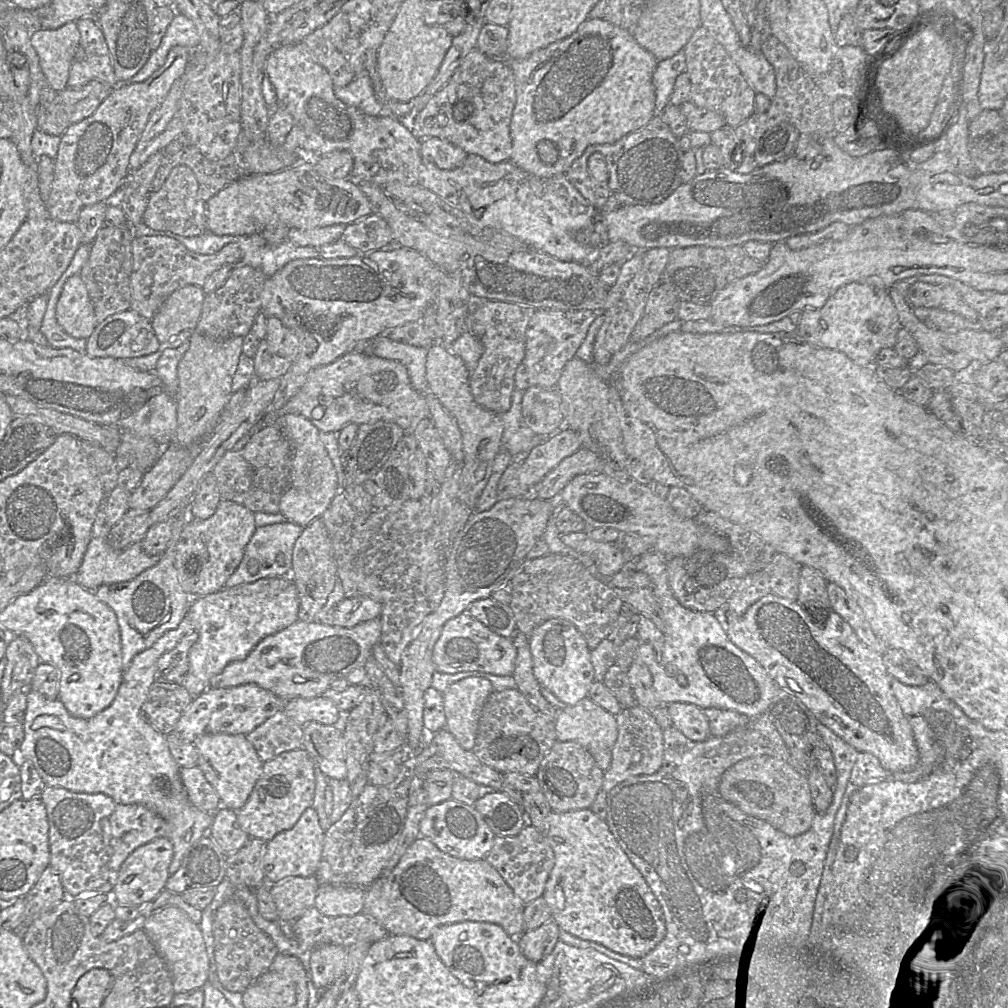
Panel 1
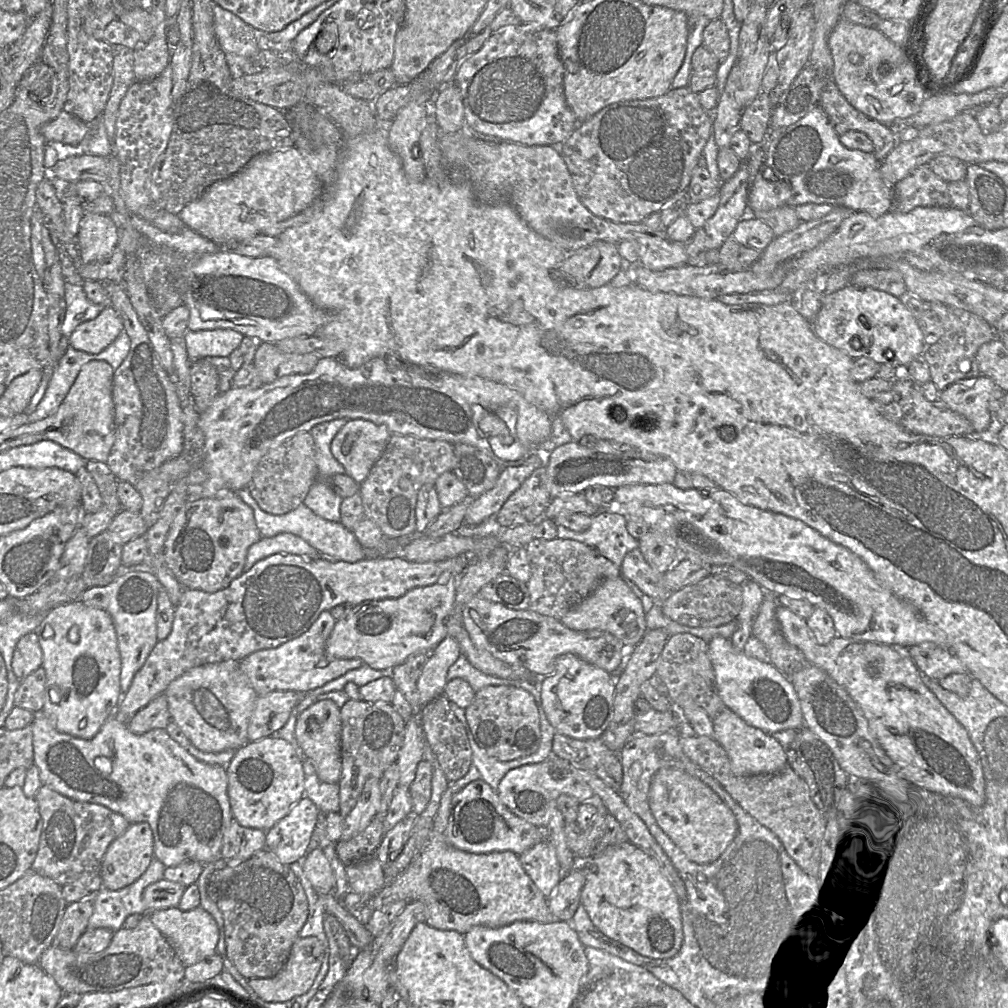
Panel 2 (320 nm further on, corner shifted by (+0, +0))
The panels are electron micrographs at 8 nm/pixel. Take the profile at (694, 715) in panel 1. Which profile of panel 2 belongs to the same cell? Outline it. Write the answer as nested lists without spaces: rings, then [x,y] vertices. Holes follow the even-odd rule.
[[[729,708],[713,720],[713,739],[726,751],[731,769],[738,776],[778,772],[788,766],[786,749],[765,731],[747,724]]]

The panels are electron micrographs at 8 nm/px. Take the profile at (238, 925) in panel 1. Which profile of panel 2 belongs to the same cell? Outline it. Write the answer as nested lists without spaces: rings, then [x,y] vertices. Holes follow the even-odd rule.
[[[267,849],[260,850],[243,861],[226,862],[226,866],[213,872],[207,881],[207,895],[223,916],[226,956],[248,980],[272,978],[286,964],[291,948],[307,921],[307,896],[291,868],[282,864],[276,855]]]

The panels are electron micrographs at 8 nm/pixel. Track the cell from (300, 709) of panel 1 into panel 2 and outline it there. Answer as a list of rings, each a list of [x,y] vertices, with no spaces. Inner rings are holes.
[[[274,691],[258,696],[248,724],[249,742],[259,741],[278,732],[286,724],[304,694],[295,691]]]

